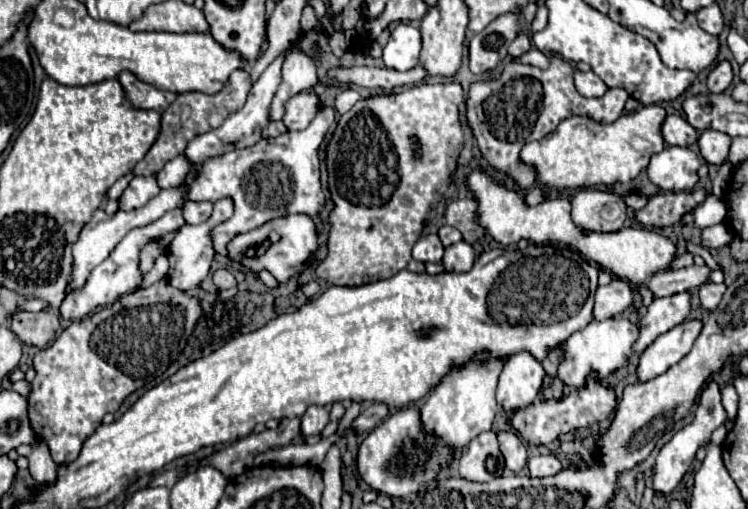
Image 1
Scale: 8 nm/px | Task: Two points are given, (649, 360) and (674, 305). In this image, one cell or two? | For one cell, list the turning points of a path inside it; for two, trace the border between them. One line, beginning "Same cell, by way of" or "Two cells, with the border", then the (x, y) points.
Two cells, with the border (641, 354), (660, 335), (670, 331), (676, 325), (680, 325), (680, 323), (691, 317)

